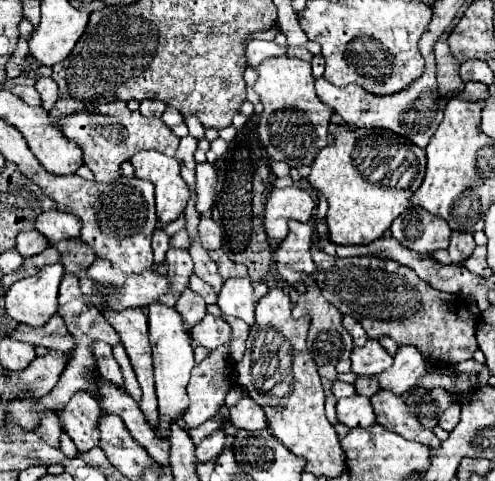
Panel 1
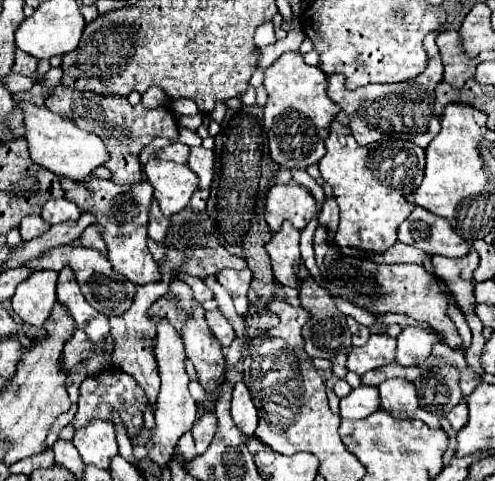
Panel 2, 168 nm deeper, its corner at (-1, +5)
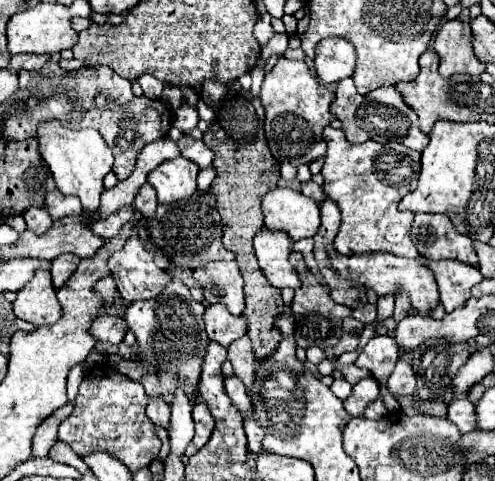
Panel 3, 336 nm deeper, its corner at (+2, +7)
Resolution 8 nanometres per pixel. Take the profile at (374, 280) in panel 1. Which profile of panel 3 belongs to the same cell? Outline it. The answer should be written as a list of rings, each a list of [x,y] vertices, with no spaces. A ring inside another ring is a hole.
[[[326,199],[322,205],[322,225],[318,233],[314,235],[314,255],[318,261],[318,269],[324,275],[324,281],[330,289],[372,289],[378,297],[382,295],[398,295],[398,293],[408,293],[410,295],[410,307],[414,309],[416,315],[430,315],[434,307],[440,303],[438,299],[438,287],[434,281],[432,271],[426,265],[420,265],[416,259],[404,259],[388,253],[374,253],[374,255],[340,255],[334,251],[334,237],[338,233],[341,224],[341,213],[334,201]]]

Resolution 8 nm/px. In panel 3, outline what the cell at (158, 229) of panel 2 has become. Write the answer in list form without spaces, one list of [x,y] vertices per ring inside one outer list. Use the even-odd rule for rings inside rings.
[[[144,183],[144,185],[140,187],[136,199],[134,199],[134,207],[140,209],[140,213],[142,213],[146,219],[152,219],[152,217],[156,215],[156,205],[158,205],[158,201],[156,201],[156,191],[152,189],[150,183]]]

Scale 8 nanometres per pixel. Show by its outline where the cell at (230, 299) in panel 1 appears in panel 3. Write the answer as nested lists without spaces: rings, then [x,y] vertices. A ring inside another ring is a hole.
[[[214,261],[194,269],[194,277],[204,289],[208,303],[222,303],[234,315],[244,311],[242,273],[236,261]]]

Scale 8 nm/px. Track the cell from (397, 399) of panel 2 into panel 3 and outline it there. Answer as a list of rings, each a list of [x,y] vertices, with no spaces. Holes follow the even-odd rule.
[[[400,359],[392,371],[392,375],[388,377],[386,383],[388,391],[392,393],[392,397],[400,397],[400,395],[414,395],[416,391],[416,377],[414,371],[410,367],[408,361]]]

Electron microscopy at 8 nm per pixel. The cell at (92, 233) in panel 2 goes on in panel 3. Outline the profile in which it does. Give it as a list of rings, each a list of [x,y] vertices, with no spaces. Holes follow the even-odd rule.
[[[128,205],[128,207],[122,207],[118,213],[112,213],[112,217],[108,217],[108,219],[104,219],[104,221],[92,223],[90,229],[92,229],[94,235],[98,235],[98,237],[102,237],[104,241],[108,241],[110,237],[114,237],[114,235],[120,233],[122,225],[124,225],[130,217],[132,217],[132,207]]]

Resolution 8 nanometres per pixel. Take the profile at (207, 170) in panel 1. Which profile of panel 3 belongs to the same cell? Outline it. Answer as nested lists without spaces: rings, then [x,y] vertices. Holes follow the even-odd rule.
[[[182,135],[180,141],[178,141],[178,147],[182,151],[182,157],[194,161],[200,169],[208,169],[212,165],[212,149],[208,149],[202,141],[196,141],[192,139],[190,135]]]

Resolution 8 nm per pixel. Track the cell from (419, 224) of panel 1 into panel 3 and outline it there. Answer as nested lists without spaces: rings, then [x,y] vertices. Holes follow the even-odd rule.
[[[416,213],[410,227],[410,239],[416,249],[430,259],[456,259],[464,263],[478,265],[472,239],[460,235],[452,221],[444,215]]]

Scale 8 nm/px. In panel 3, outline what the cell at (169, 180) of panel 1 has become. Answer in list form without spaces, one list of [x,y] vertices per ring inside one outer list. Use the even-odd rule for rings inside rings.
[[[182,155],[158,165],[150,175],[148,183],[158,193],[158,203],[174,203],[196,193],[198,165],[184,159]]]

